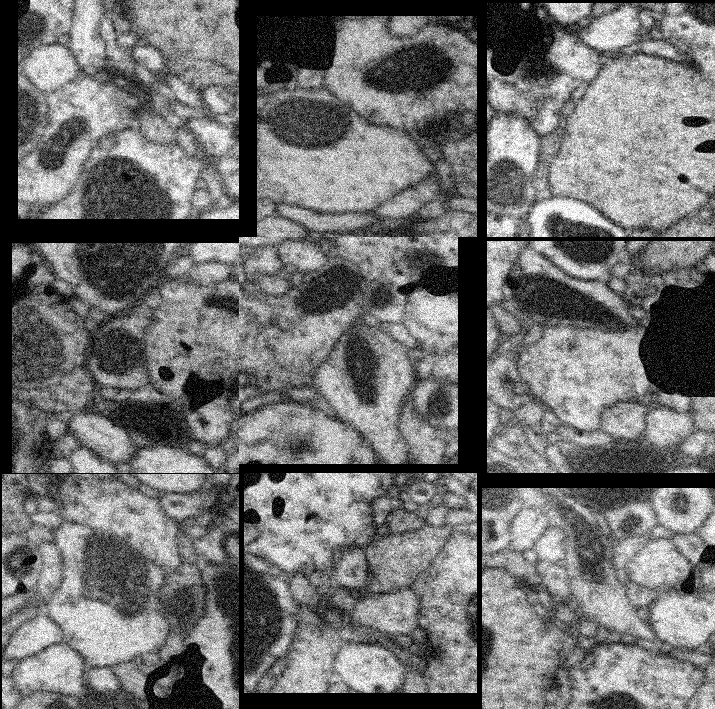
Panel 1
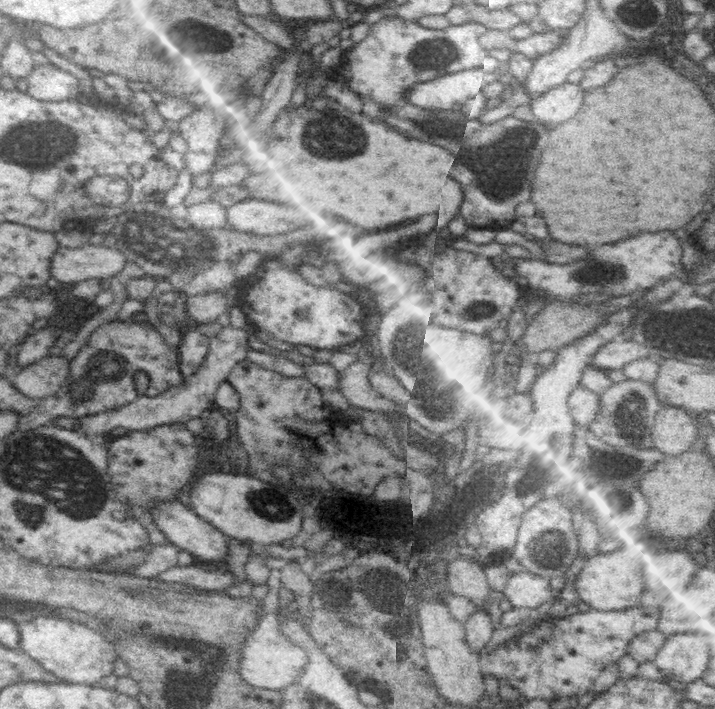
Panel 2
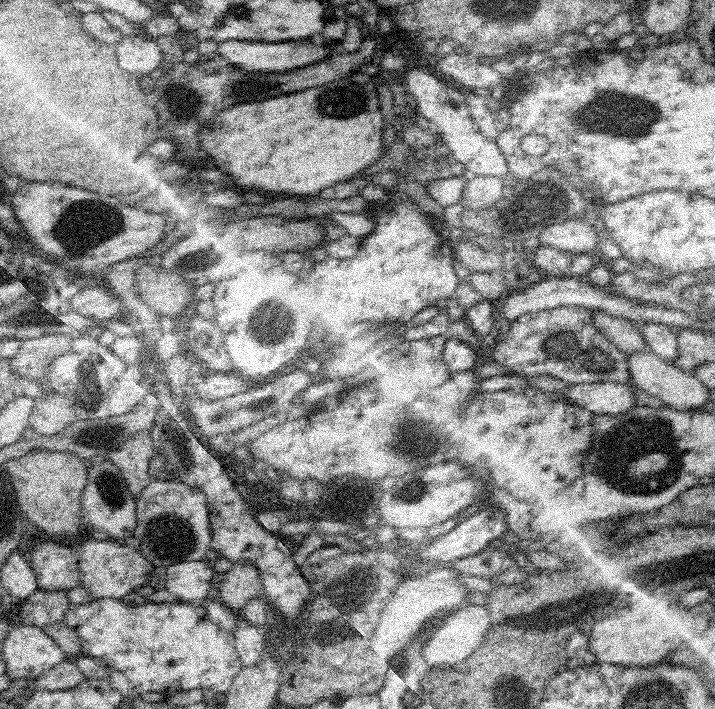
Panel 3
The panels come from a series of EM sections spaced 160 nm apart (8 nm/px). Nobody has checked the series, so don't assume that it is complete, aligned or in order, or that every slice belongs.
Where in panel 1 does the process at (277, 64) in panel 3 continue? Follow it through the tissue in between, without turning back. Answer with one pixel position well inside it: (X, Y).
(531, 67)

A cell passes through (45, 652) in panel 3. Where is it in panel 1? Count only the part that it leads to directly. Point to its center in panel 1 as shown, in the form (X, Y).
(686, 620)

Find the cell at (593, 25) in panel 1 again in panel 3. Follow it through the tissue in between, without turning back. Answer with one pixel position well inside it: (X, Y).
(137, 55)

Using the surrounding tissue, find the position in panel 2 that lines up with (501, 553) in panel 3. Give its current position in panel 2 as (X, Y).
(194, 572)

